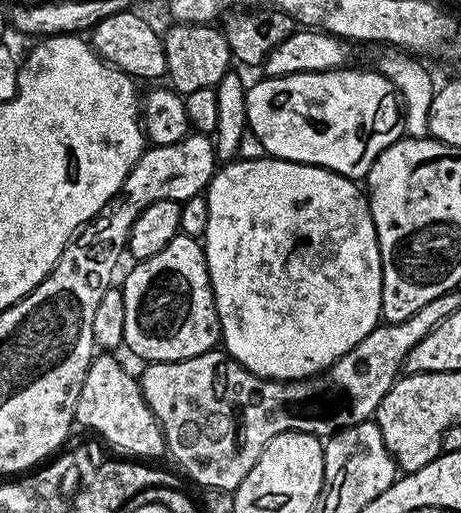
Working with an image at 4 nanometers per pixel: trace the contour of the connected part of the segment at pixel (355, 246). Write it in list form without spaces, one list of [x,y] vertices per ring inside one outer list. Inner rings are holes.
[[[265,156],[261,159],[236,159],[216,168],[215,174],[205,190],[209,215],[205,231],[201,238],[203,254],[207,260],[207,270],[211,280],[211,290],[215,300],[215,310],[219,316],[219,335],[222,348],[237,363],[245,366],[250,373],[258,377],[267,377],[271,381],[301,381],[313,377],[329,368],[339,357],[344,357],[350,349],[357,347],[369,331],[380,324],[381,287],[383,286],[383,268],[381,251],[377,243],[377,231],[373,223],[371,209],[367,206],[367,194],[359,189],[350,177],[343,177],[323,169],[319,165],[303,165],[300,161],[282,161],[279,157]]]

